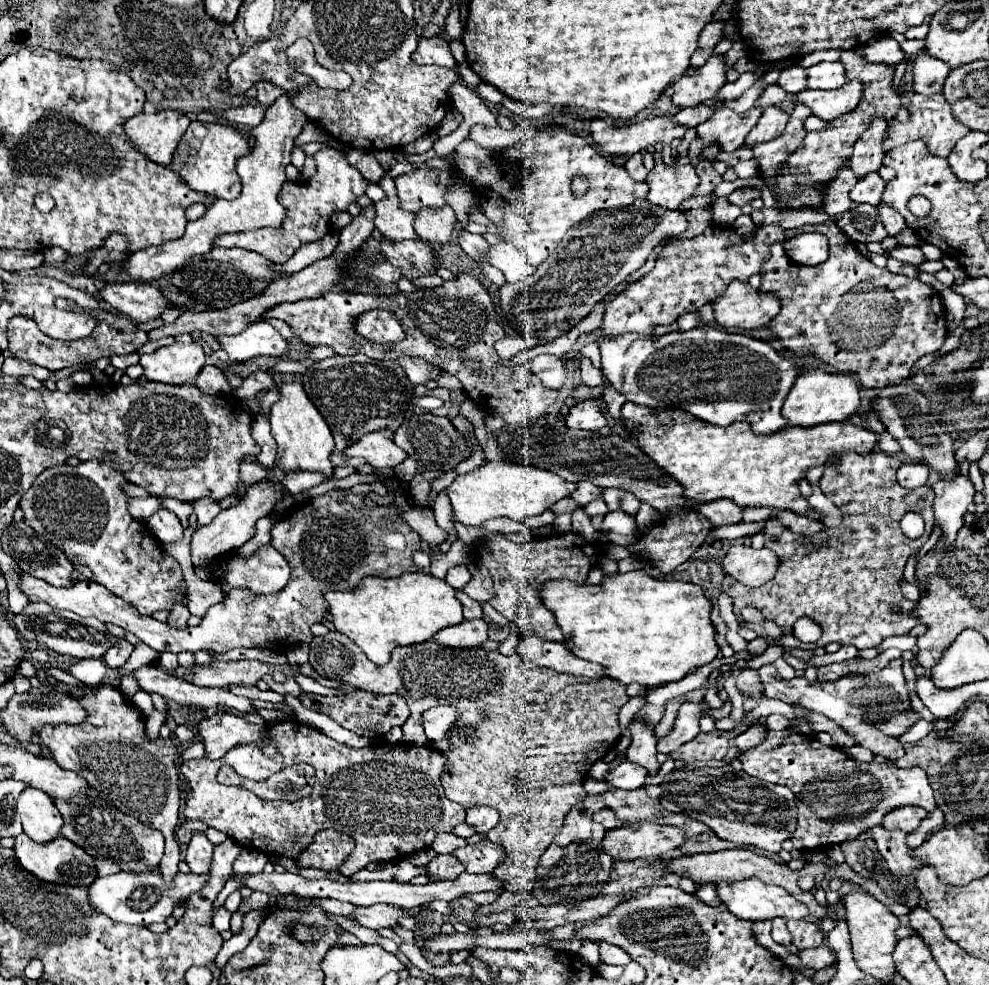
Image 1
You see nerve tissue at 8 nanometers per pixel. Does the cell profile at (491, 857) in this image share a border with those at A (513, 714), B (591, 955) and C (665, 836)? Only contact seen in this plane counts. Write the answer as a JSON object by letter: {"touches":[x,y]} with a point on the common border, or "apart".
{"A":{"touches":[501,851]},"B":"apart","C":"apart"}

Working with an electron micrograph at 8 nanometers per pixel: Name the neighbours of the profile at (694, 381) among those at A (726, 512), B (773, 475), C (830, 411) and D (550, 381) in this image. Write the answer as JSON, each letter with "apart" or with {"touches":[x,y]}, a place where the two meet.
{"A":"apart","B":{"touches":[705,420]},"C":{"touches":[786,397]},"D":"apart"}

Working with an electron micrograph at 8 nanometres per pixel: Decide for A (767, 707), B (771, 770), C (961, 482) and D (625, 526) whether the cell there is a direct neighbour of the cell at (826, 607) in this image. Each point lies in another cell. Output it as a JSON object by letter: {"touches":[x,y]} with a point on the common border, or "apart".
{"A":"apart","B":"apart","C":{"touches":[932,507]},"D":"apart"}

